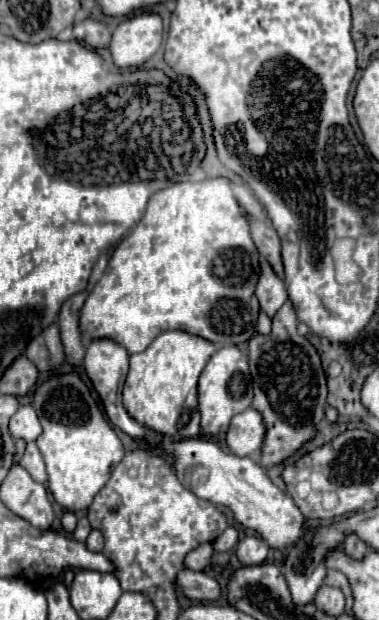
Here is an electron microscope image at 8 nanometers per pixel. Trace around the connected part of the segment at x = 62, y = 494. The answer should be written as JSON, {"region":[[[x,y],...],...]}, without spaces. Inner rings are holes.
{"region":[[[76,372],[56,374],[44,380],[36,388],[32,404],[42,424],[42,434],[36,444],[46,462],[48,488],[54,500],[72,512],[86,510],[100,488],[108,482],[112,468],[124,458],[120,438],[104,420],[88,386]]]}

